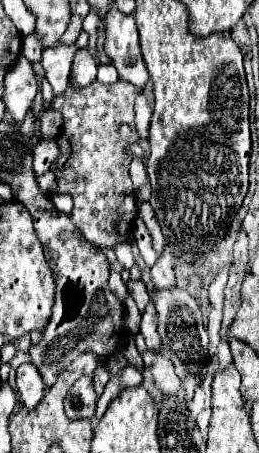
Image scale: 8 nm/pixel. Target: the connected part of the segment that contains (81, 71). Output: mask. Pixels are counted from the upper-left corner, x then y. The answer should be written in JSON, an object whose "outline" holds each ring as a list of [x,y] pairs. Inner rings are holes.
{"outline":[[[77,49],[75,61],[73,61],[73,67],[71,67],[73,83],[89,85],[91,81],[95,81],[95,75],[97,75],[97,65],[95,65],[93,57],[85,49]]]}

